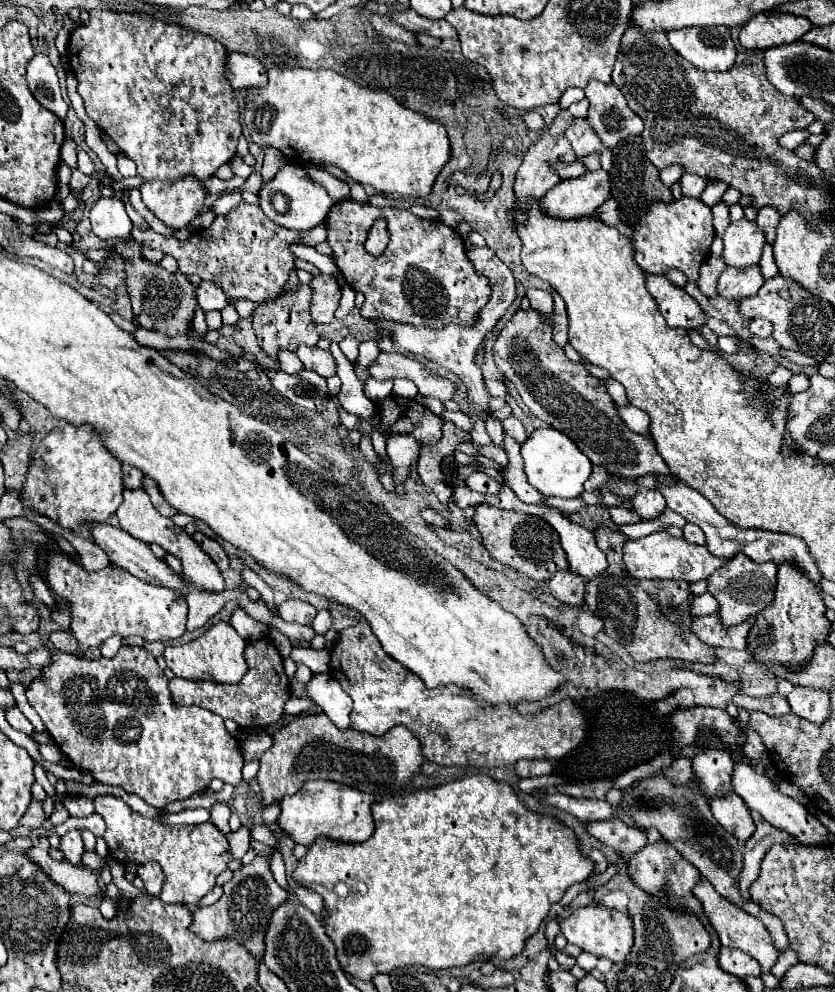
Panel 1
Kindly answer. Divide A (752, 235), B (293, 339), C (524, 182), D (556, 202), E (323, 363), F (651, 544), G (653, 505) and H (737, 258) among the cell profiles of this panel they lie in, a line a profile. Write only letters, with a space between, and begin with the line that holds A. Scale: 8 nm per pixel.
A H
B
C
D
E
F
G

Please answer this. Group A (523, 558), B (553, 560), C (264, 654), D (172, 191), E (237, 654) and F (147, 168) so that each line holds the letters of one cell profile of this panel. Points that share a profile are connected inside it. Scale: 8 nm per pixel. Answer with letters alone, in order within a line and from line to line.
A B
C
D
E
F

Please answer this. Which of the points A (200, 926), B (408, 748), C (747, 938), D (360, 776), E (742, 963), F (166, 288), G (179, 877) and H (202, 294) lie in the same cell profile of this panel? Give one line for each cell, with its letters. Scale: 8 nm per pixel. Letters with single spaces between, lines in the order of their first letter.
A
B D
C
E
F
G
H

